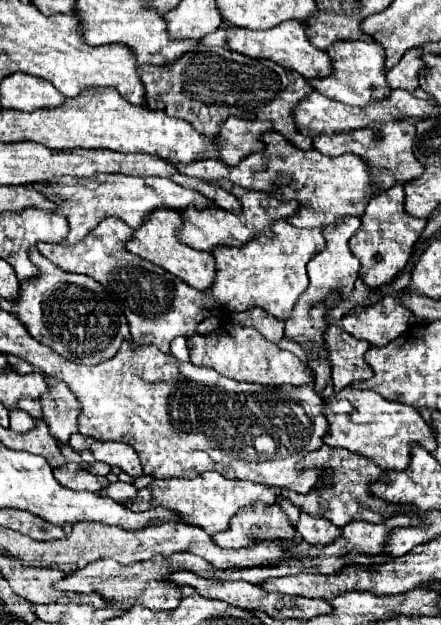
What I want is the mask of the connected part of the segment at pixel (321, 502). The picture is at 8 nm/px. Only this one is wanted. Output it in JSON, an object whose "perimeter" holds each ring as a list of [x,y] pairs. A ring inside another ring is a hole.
{"perimeter":[[[322,445],[318,451],[306,455],[306,459],[302,459],[302,467],[322,467],[322,471],[326,471],[326,469],[334,471],[332,485],[328,483],[328,487],[324,487],[324,489],[312,489],[306,495],[288,493],[290,499],[294,499],[296,507],[300,507],[302,511],[310,511],[310,515],[322,515],[328,521],[332,521],[334,525],[344,527],[350,521],[384,523],[386,519],[390,519],[394,515],[394,511],[396,513],[400,511],[400,507],[396,503],[388,503],[388,501],[372,495],[370,487],[372,487],[372,483],[382,479],[384,469],[380,469],[372,459],[368,459],[360,453],[352,453],[342,447]]]}

